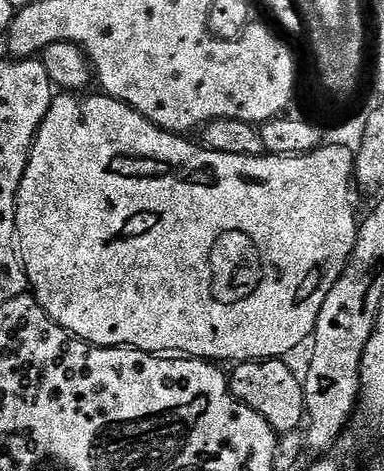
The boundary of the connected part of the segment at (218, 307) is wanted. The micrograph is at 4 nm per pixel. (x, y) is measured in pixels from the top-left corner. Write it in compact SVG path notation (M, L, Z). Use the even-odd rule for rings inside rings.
M71 92L52 97L49 112L35 134L25 176L17 192L17 245L23 266L27 269L30 293L42 310L57 325L65 328L72 338L91 348L117 346L144 350L156 356L201 358L216 364L261 362L264 358L283 360L303 341L306 343L315 333L317 316L321 316L325 296L329 296L333 284L337 284L341 272L345 272L349 264L351 253L355 251L360 224L360 219L355 218L355 206L351 203L356 153L349 148L324 144L311 154L295 157L273 154L261 158L229 156L225 152L209 150L198 141L190 142L190 137L154 126L148 118L141 117L133 107L118 102L116 98L83 97L87 96L76 96Z

